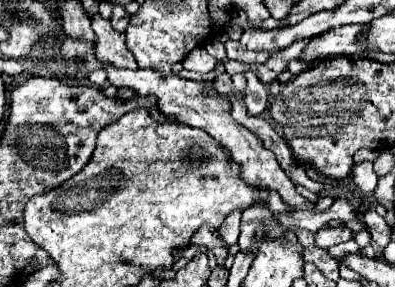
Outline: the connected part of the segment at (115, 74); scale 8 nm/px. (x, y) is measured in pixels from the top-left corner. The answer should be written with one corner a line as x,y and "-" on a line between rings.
106,65
108,69
108,81
114,85
114,87
130,87
134,89
138,95
142,97
148,97
148,95
154,95
158,99
158,109
184,123
184,125
190,125
190,127
200,127
204,129
210,137
214,137
222,147
228,149
230,153
230,159
234,163
240,165
240,177
242,181
246,181
248,185
252,187
258,187
258,189
268,189
268,191
278,191
280,197
284,199
284,203
288,203
288,207
292,211
312,211
314,209
314,203
310,203
308,199
304,199
296,189
294,189
294,183
290,181
290,177
284,173
284,169
280,167
280,163
276,161
274,153
268,151
262,141
252,133
248,131
246,127
242,127
240,123
236,123
230,115
232,107
230,103
224,99
224,97
210,97
204,93
204,87
202,83
198,81
186,81
178,75
168,75
168,77
162,77
158,75
156,71
152,69
138,69
138,71
130,71
130,69
116,69
112,65

